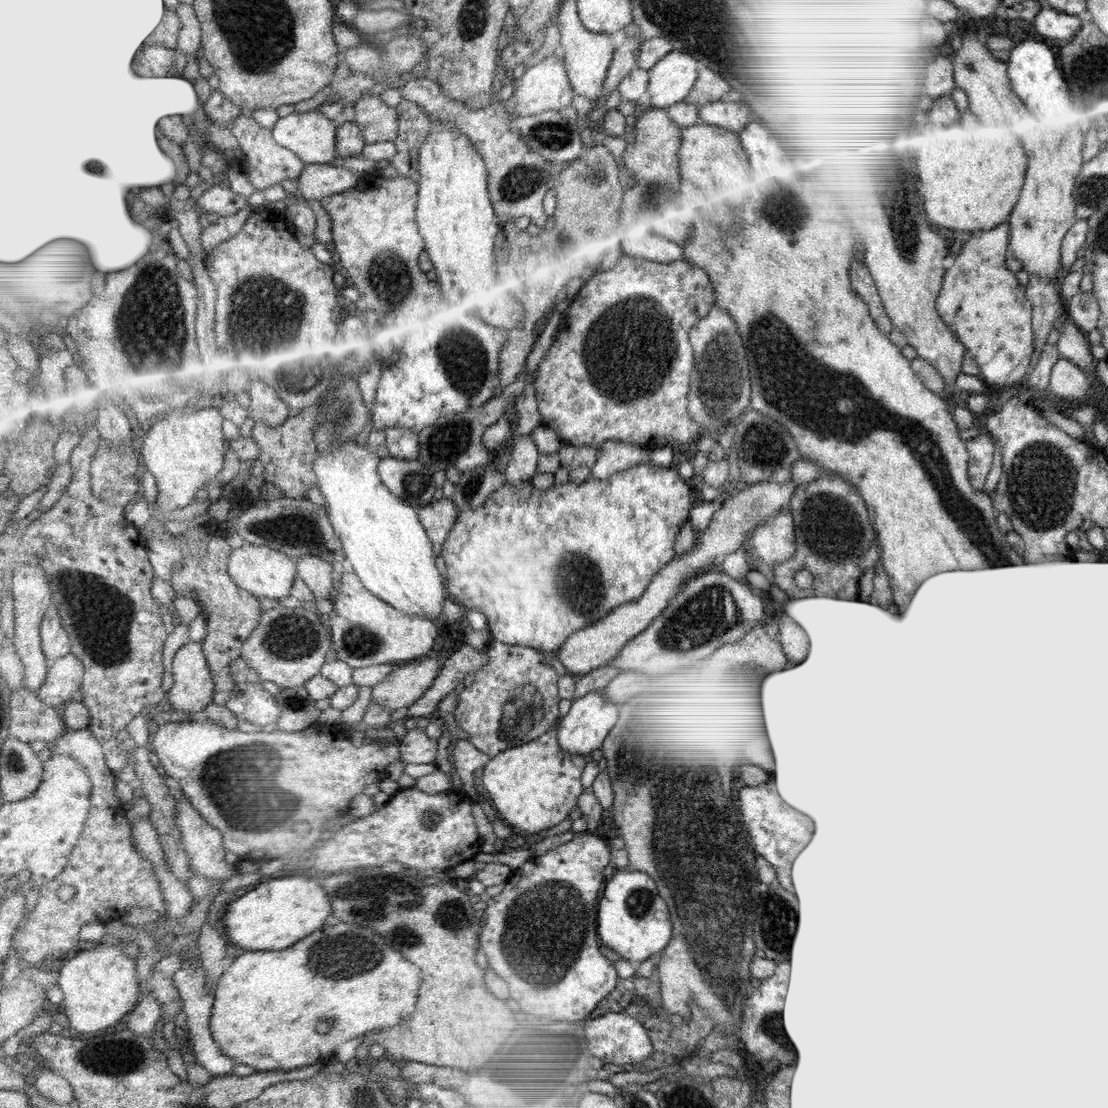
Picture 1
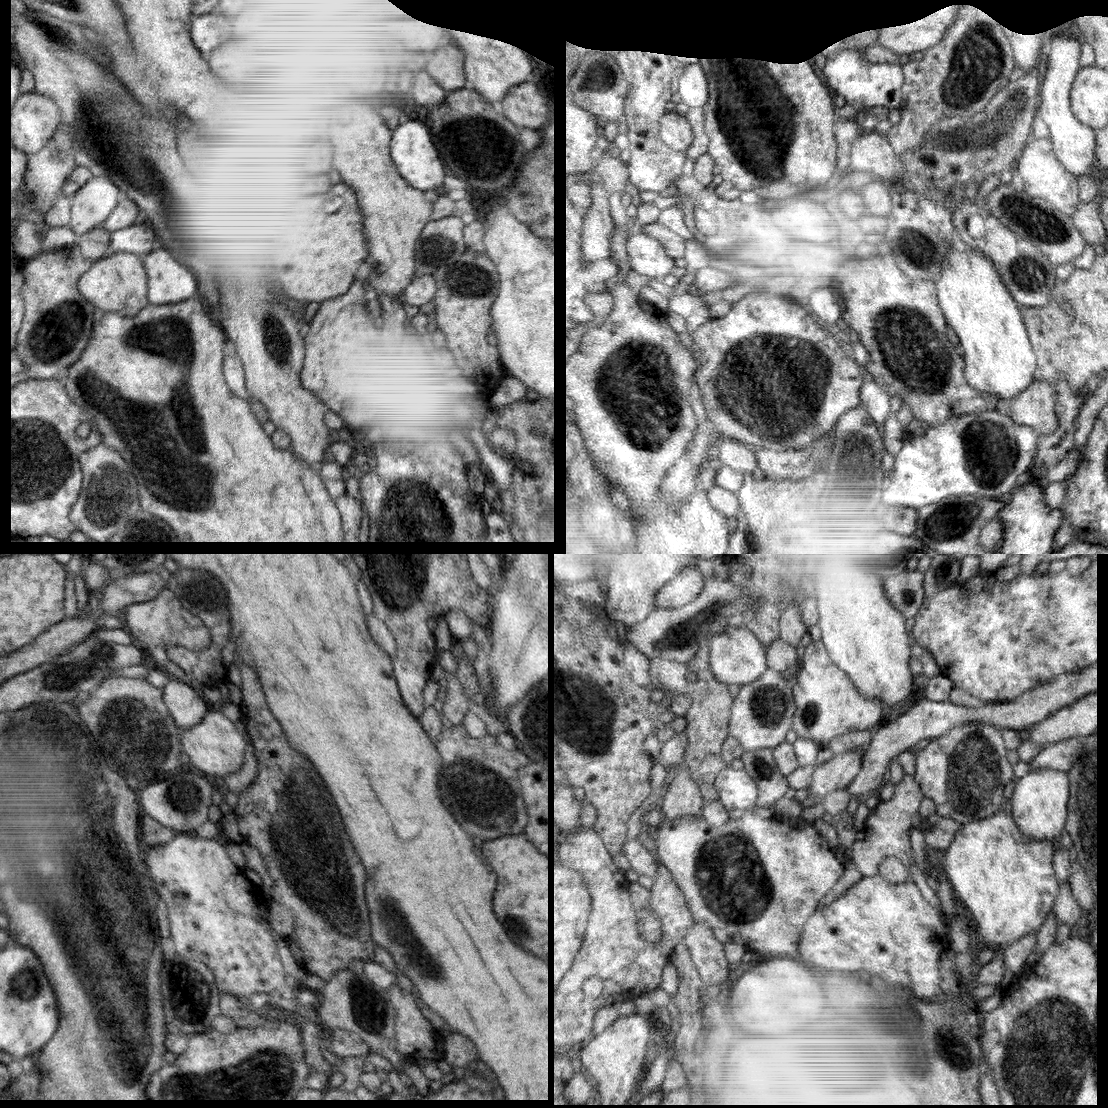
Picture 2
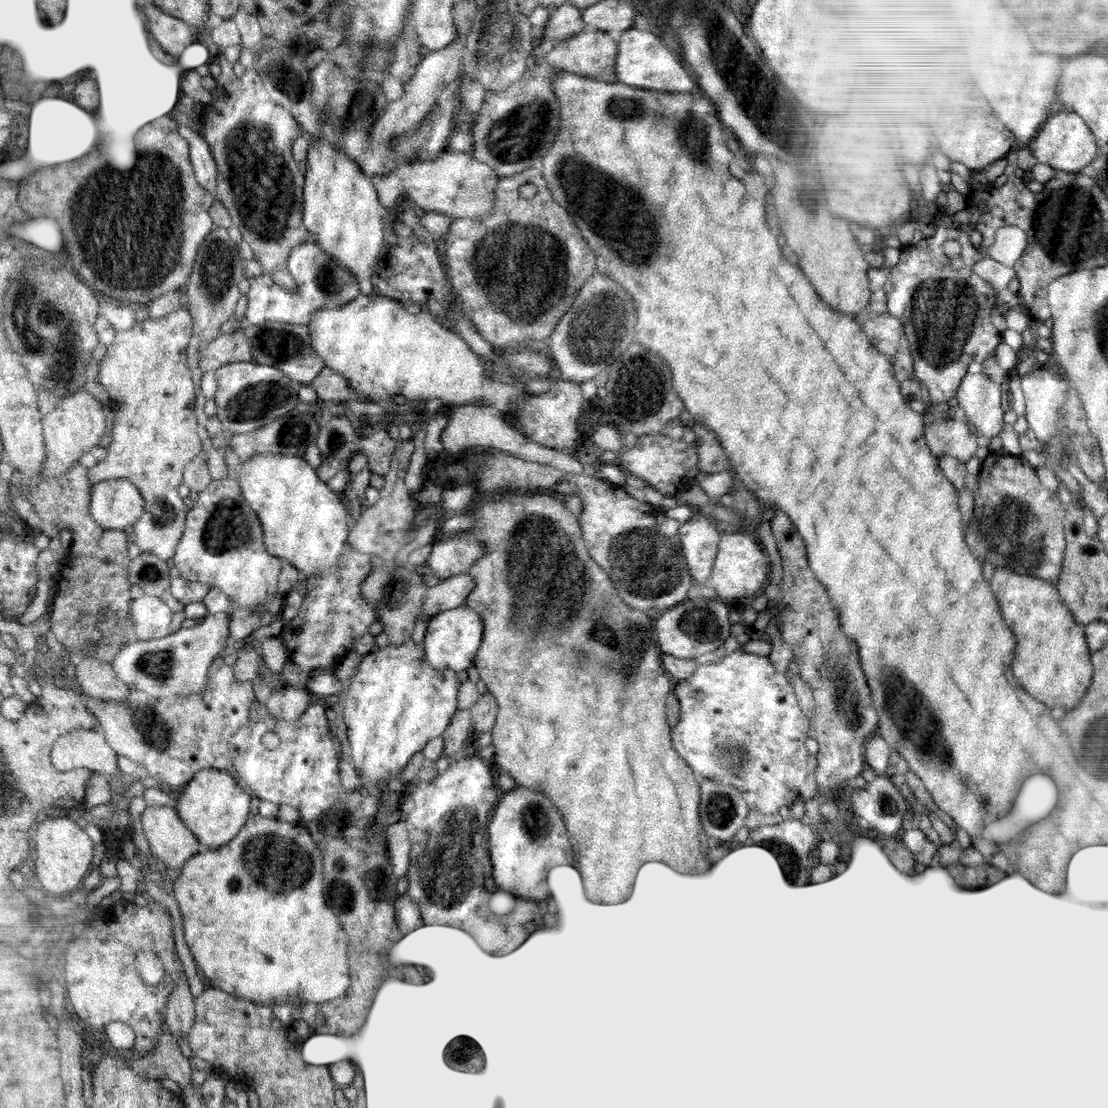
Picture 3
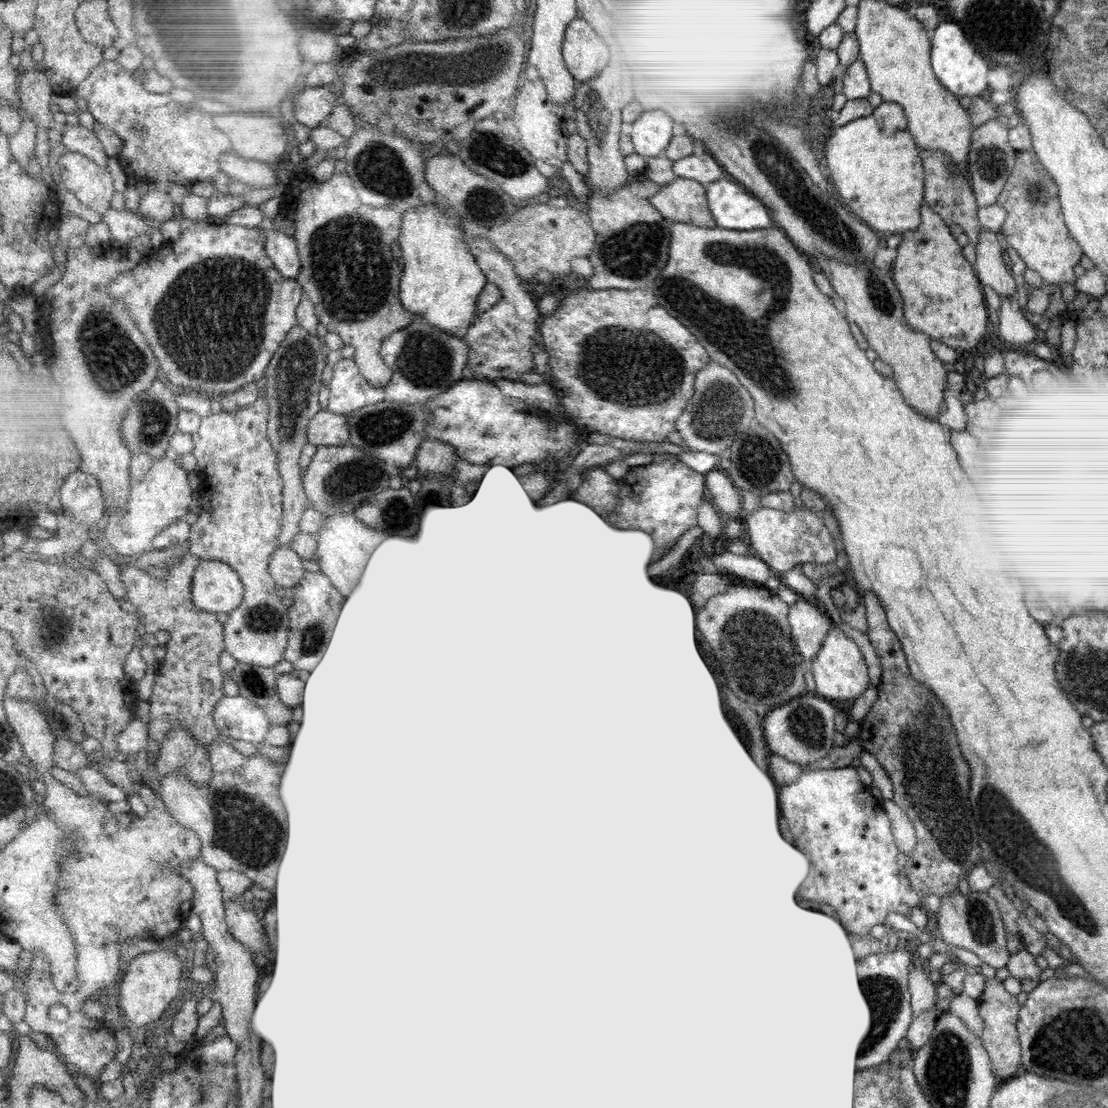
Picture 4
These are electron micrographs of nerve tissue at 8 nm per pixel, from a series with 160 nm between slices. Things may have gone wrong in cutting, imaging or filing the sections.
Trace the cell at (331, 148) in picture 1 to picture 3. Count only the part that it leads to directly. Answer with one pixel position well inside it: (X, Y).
(177, 38)

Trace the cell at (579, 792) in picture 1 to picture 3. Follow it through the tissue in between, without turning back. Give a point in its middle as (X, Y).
(397, 705)

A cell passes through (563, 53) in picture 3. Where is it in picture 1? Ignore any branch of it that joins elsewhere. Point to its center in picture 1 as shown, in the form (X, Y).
(713, 157)

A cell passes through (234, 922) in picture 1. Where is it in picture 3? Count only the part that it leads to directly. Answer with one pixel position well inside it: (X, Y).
(214, 807)

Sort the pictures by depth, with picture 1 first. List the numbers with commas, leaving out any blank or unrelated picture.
1, 2, 4, 3

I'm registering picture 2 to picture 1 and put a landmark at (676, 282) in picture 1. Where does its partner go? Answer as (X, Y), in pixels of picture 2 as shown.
(67, 409)

